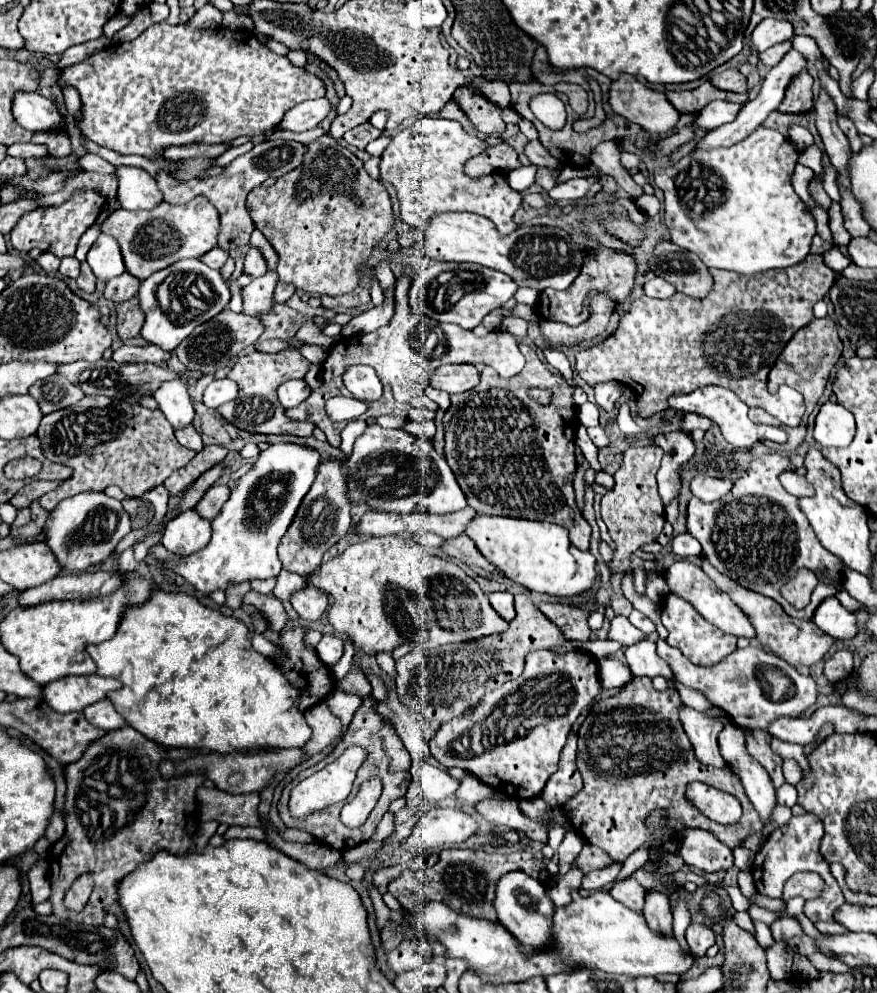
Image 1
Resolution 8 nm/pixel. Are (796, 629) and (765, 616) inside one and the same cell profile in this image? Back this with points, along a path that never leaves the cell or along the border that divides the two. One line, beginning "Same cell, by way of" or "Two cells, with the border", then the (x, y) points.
Same cell, by way of (777, 633)

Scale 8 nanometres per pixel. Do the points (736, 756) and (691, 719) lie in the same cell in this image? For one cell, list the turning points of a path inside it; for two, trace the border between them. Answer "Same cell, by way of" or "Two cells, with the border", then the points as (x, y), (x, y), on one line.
Two cells, with the border (726, 763), (725, 760), (722, 758), (719, 749), (718, 736), (720, 735), (720, 732), (722, 732), (722, 730), (732, 722)

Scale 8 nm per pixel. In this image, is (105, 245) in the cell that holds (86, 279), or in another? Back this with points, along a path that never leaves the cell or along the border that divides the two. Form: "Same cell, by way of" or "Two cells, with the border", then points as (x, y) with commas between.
Two cells, with the border (86, 261), (90, 265), (90, 268), (92, 269), (92, 272), (94, 273), (94, 276), (96, 276), (97, 279)

